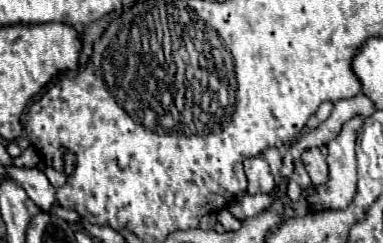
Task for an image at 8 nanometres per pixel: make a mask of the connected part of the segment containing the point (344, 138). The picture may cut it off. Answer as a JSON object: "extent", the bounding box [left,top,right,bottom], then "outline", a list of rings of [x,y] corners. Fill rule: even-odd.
{"extent":[307,117,365,211],"outline":[[[353,117],[349,123],[345,123],[345,127],[341,129],[341,133],[327,143],[329,155],[327,155],[327,165],[329,165],[329,179],[323,185],[317,185],[315,191],[311,193],[311,197],[307,197],[307,203],[313,211],[325,211],[325,209],[345,209],[351,201],[353,195],[357,191],[357,159],[355,159],[355,139],[357,133],[363,125],[365,117]]]}

